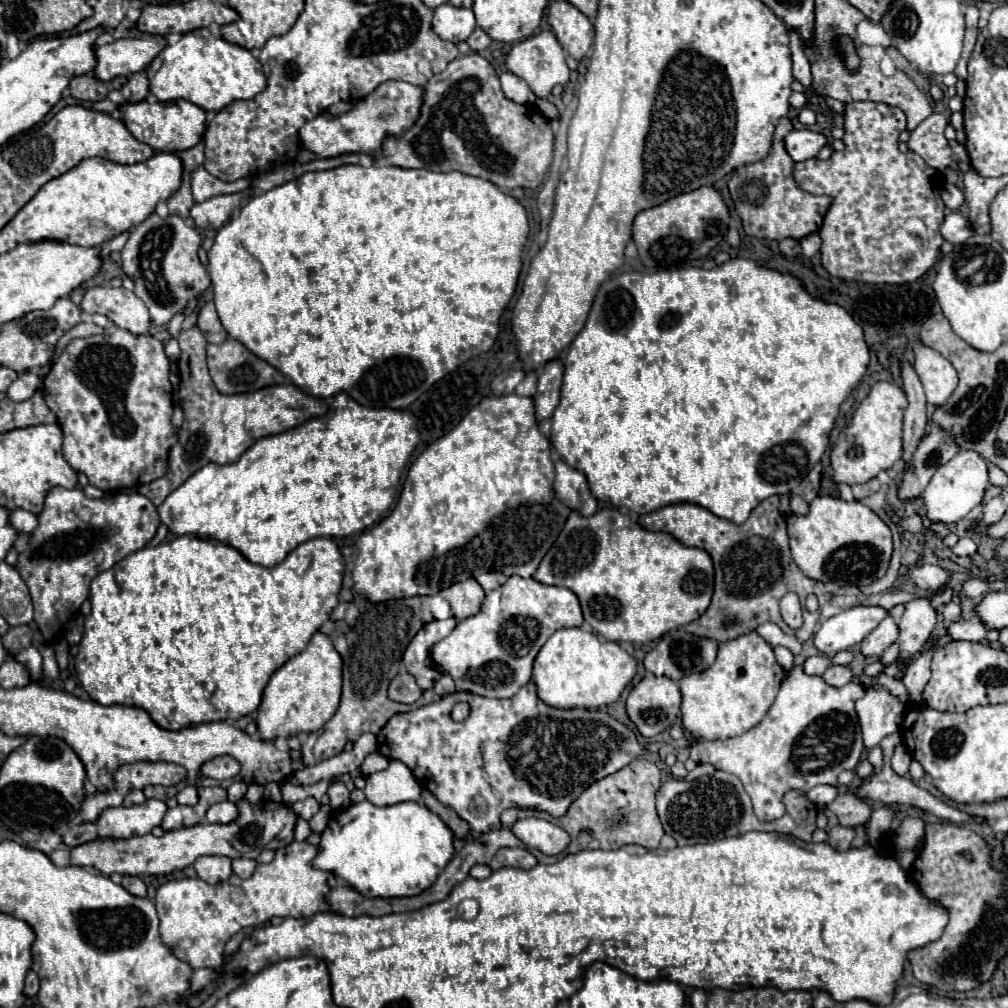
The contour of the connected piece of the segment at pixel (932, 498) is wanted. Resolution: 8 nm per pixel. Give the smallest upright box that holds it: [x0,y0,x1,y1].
[925,450,989,524]

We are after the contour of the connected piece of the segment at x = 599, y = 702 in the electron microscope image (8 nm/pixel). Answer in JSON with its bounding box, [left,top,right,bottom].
[533,628,637,708]

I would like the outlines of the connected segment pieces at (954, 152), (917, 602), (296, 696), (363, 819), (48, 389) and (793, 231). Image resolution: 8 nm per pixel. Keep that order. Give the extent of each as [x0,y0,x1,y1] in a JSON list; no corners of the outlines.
[[909,114,969,172],[899,598,937,662],[257,632,343,740],[313,802,453,898],[43,328,179,492],[729,118,833,240]]

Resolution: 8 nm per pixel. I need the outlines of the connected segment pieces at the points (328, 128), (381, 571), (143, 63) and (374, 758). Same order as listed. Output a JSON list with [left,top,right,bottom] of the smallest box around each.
[[299,82,423,158],[353,394,571,602],[95,36,167,82],[361,752,389,776]]

